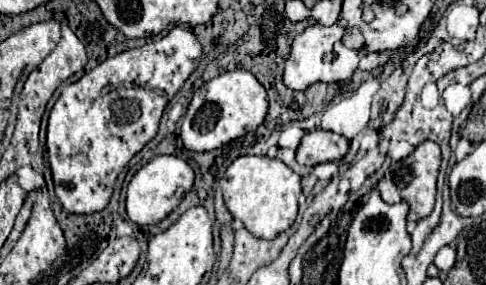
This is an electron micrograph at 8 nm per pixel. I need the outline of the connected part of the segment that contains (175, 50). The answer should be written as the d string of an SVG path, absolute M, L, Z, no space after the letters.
M174 26L162 40L120 52L94 70L86 72L78 82L66 86L56 100L48 118L48 162L52 168L56 198L70 214L102 212L112 196L114 184L122 168L138 154L158 132L160 116L174 94L184 86L188 76L198 68L202 46L196 36L180 26Z

